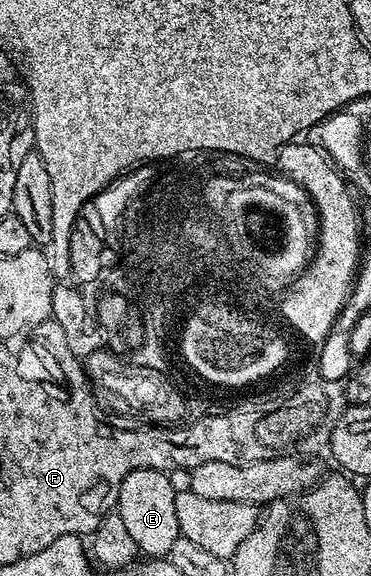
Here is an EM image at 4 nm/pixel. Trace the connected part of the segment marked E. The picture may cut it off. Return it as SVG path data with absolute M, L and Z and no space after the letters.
M130 470L127 478L123 478L123 486L119 490L116 511L124 518L124 525L135 538L138 553L149 558L168 557L171 546L175 546L181 535L179 517L175 514L175 498L178 489L173 488L170 473L159 470Z

